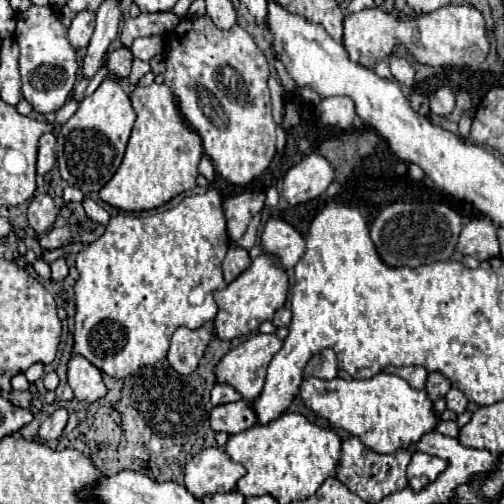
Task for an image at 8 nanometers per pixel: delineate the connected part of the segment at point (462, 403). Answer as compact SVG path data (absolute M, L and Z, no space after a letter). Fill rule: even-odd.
M451 388L449 392L447 392L447 396L445 396L445 404L447 404L447 408L449 410L453 410L455 414L461 414L465 408L467 408L467 398L463 396L463 392L461 390L457 390L457 388Z

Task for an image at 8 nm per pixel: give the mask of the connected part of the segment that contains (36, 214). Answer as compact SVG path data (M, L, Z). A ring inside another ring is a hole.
M37 194L29 204L27 216L29 216L29 226L37 234L45 234L47 230L51 230L55 216L57 216L57 208L53 204L53 198L49 194Z

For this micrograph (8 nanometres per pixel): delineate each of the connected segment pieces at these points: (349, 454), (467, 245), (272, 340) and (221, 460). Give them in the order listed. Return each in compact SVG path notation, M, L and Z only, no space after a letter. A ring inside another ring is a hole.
M349 436L347 440L343 440L337 480L341 484L345 484L351 492L355 492L359 498L363 498L365 502L379 502L385 496L389 496L391 492L399 492L399 490L407 488L405 470L411 460L411 454L413 452L405 450L405 448L401 448L399 452L393 452L393 454L377 454L377 452L369 450L367 446L363 446L359 438Z
M487 218L469 220L467 224L463 224L455 250L461 254L469 254L477 260L489 260L499 256L497 226Z
M257 334L249 340L245 340L243 344L239 344L237 348L229 350L217 364L215 364L215 378L219 384L229 384L233 386L243 400L253 402L265 384L265 374L267 374L267 366L273 360L273 356L281 350L283 340L279 340L275 334Z
M205 448L185 466L185 488L203 500L217 492L233 492L243 474L245 468L235 464L223 448Z

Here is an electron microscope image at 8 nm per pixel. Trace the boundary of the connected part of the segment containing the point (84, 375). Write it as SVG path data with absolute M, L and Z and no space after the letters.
M71 356L67 360L67 382L81 402L95 402L101 396L105 396L107 388L101 378L101 370L95 368L87 358L83 356Z

